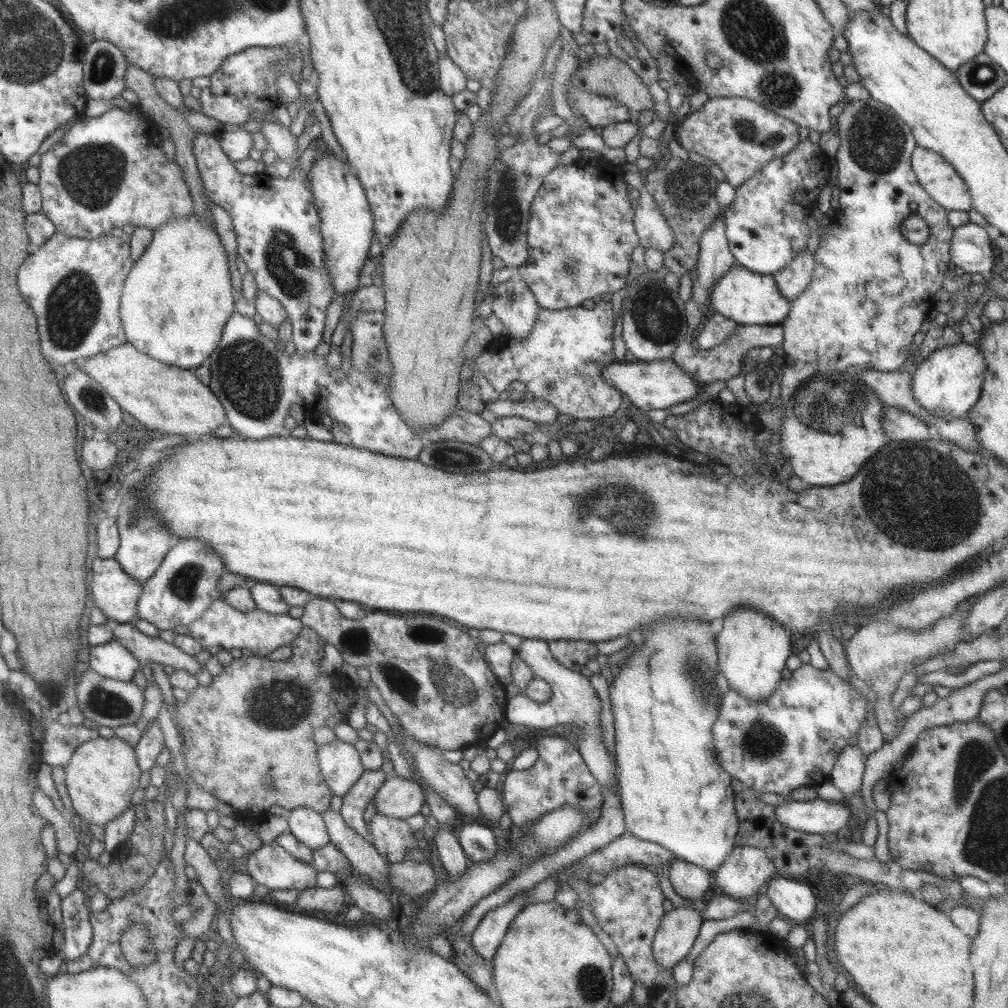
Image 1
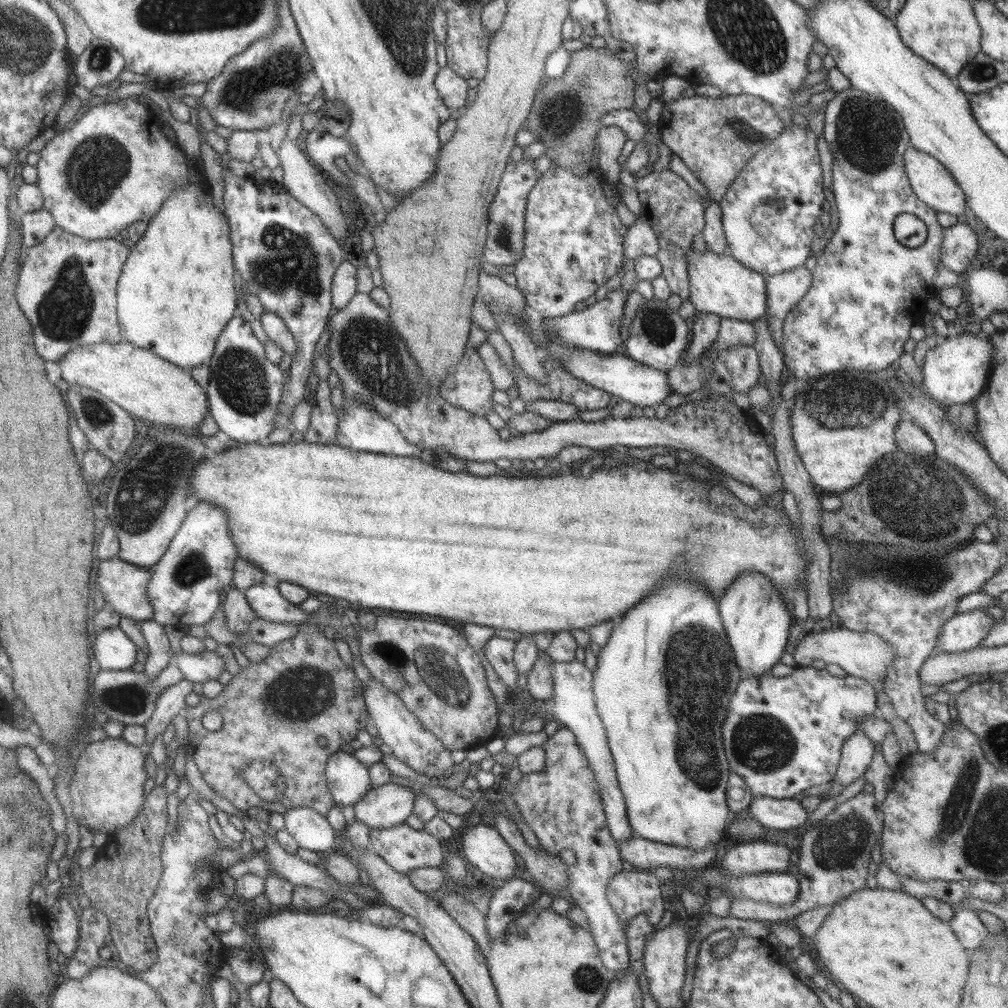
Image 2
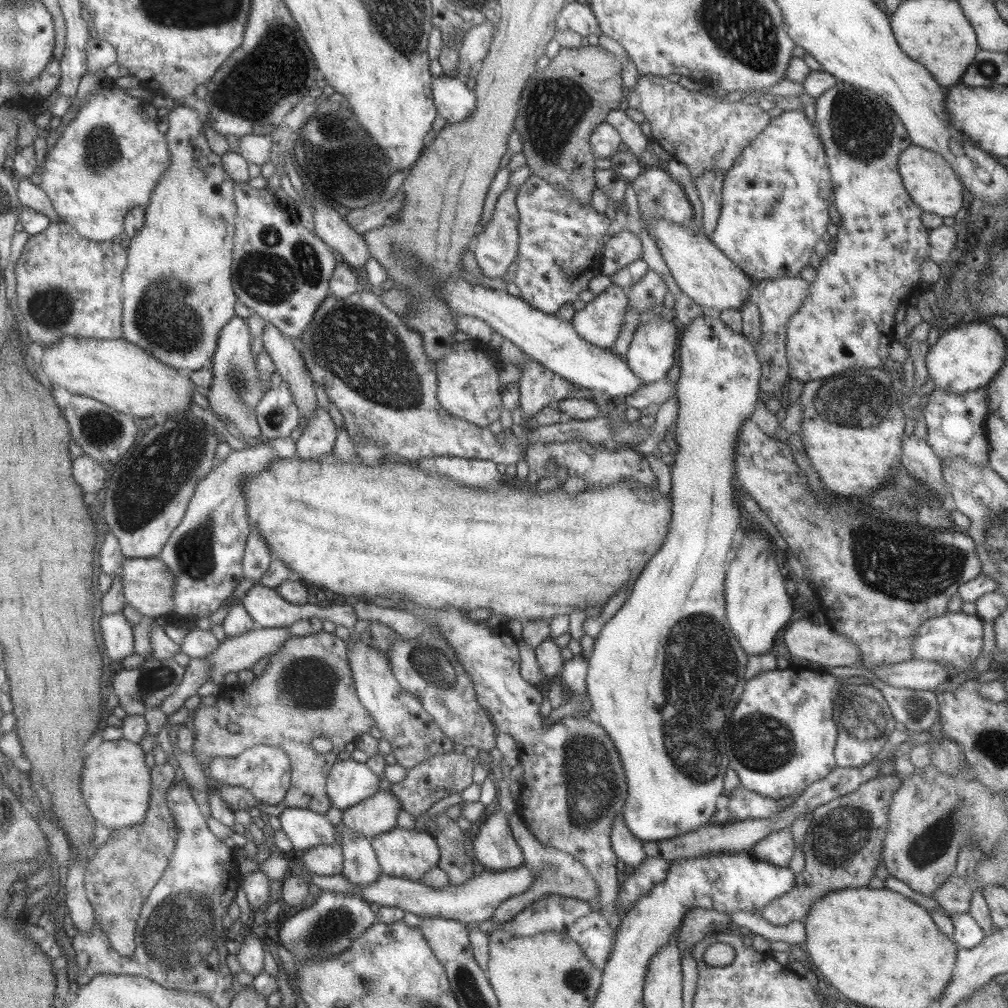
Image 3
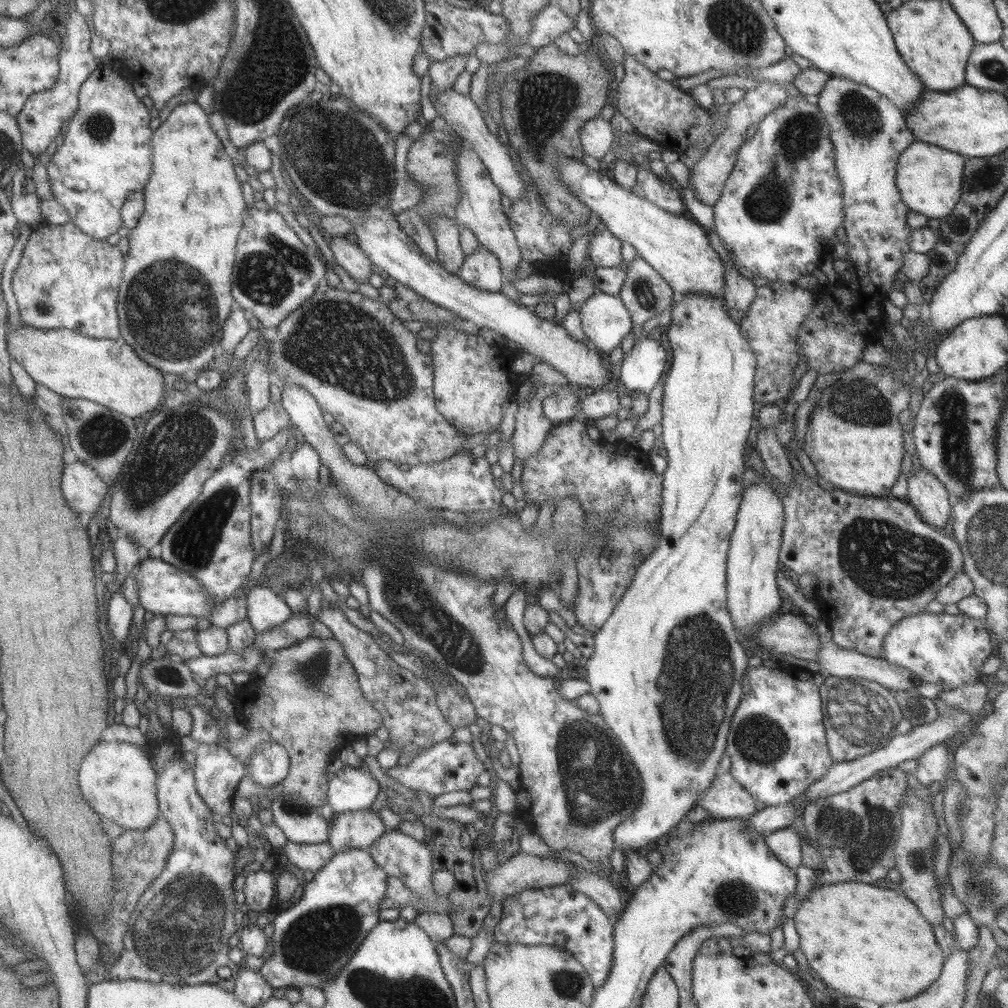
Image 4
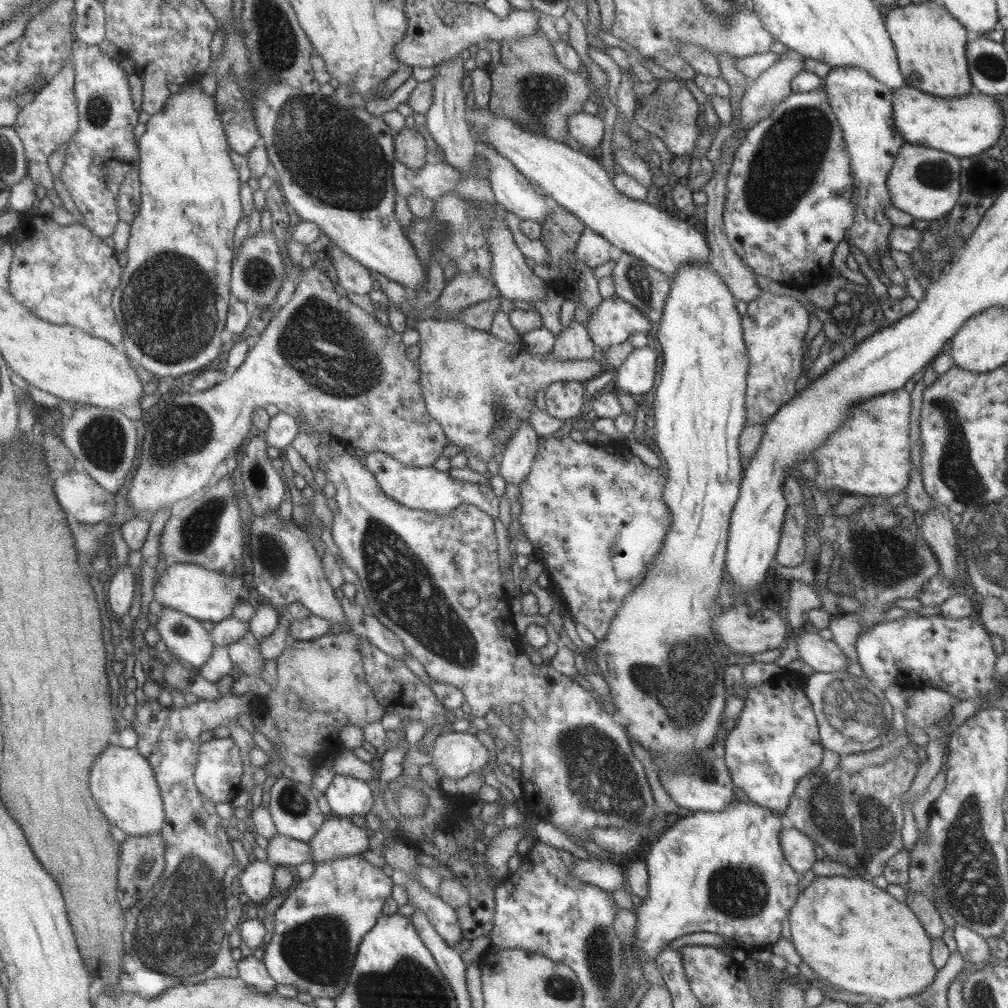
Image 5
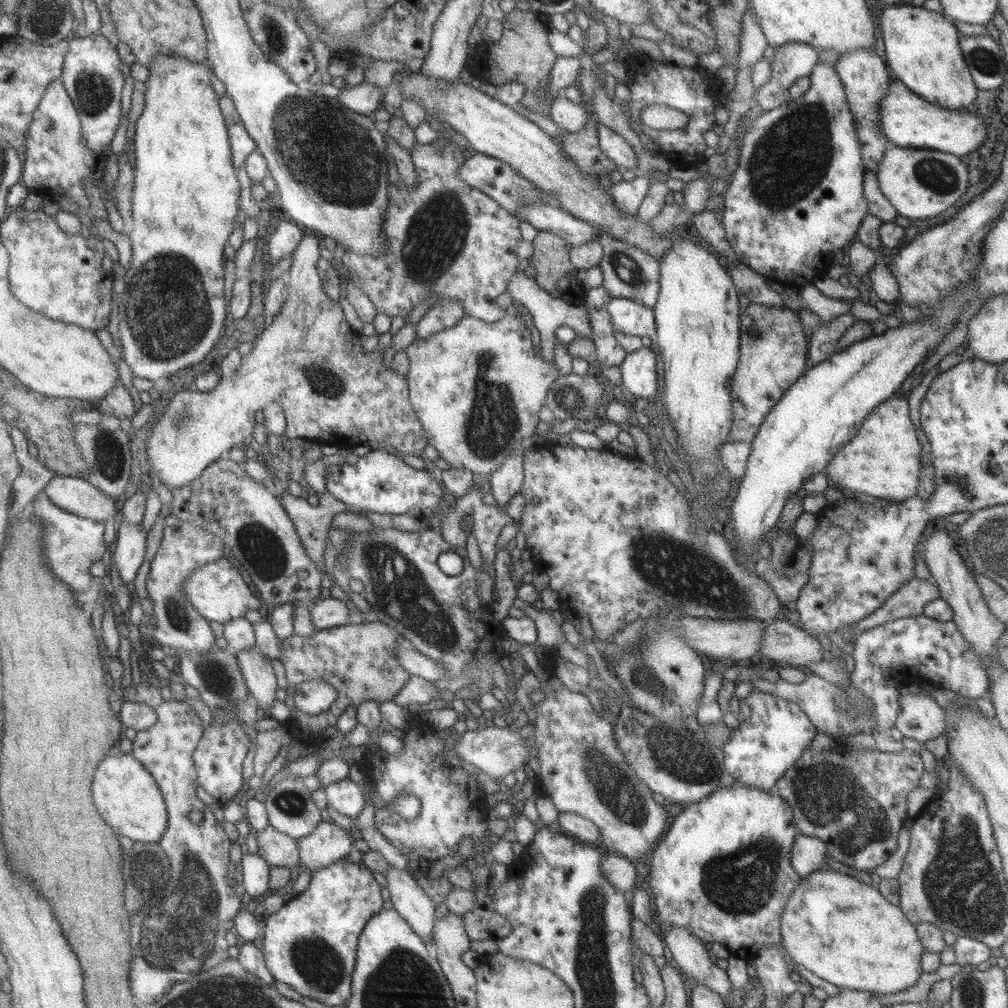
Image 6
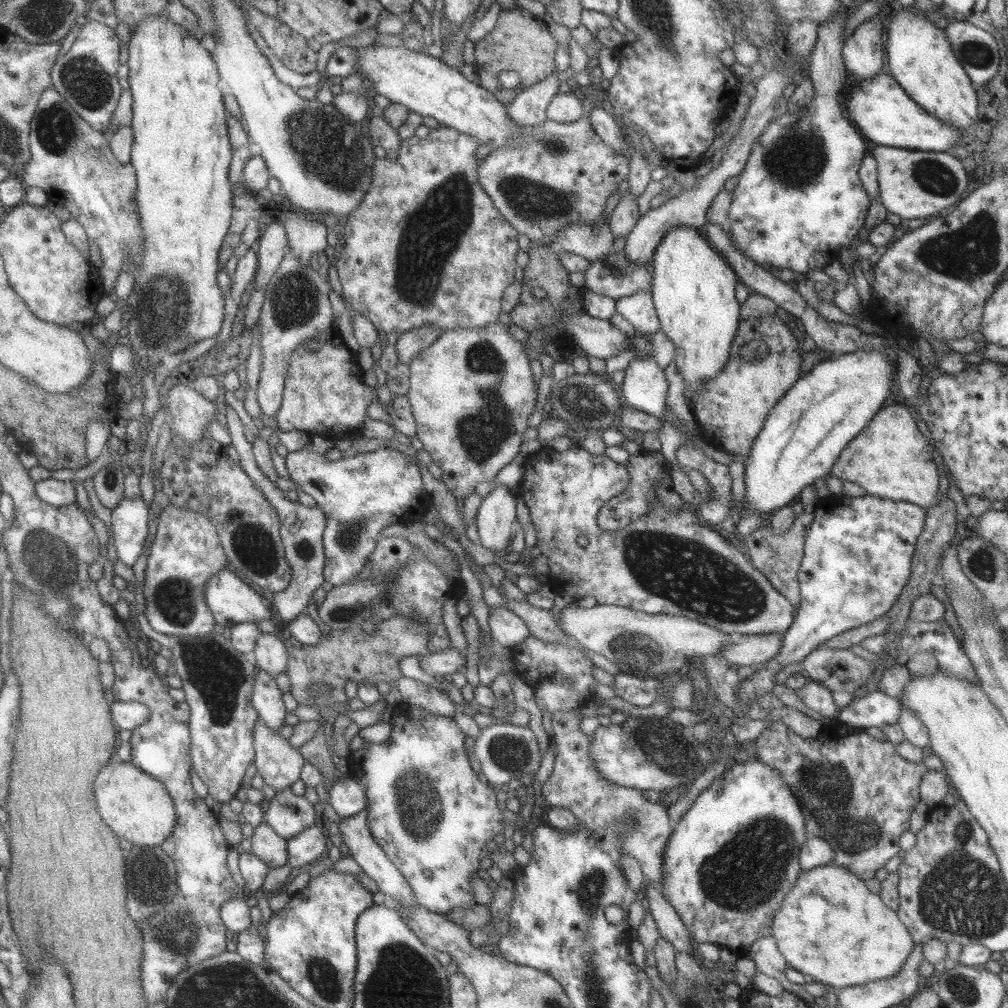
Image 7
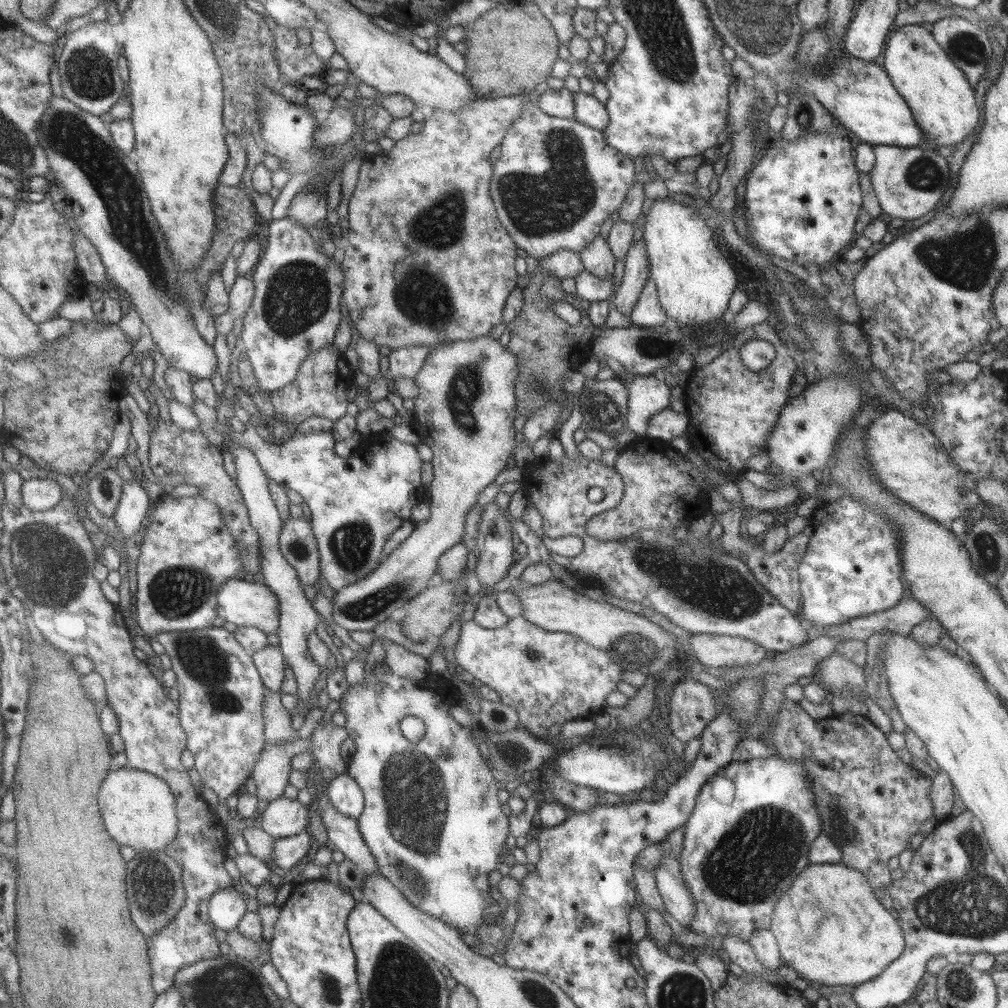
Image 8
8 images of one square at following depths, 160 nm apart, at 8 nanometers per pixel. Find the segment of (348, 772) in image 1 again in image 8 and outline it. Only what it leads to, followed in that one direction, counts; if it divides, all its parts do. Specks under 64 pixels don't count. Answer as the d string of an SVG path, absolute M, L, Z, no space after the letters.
M347 773L338 774L328 781L326 795L341 814L354 819L358 818L364 807L363 793Z

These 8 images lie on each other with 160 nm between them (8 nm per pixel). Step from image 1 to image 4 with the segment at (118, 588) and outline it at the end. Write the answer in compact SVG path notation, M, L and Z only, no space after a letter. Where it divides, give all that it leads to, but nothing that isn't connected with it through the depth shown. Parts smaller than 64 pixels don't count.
M143 555L137 567L137 575L133 577L137 586L139 604L143 610L153 615L194 616L196 619L207 619L211 615L213 609L209 596L203 594L203 588L199 586L199 582L195 582L195 578L185 574L184 570L179 570L159 558Z

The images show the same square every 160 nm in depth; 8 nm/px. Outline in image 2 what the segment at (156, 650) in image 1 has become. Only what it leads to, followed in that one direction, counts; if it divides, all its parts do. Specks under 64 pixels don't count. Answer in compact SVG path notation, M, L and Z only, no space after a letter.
M201 651L198 653L173 653L172 663L181 671L182 678L189 682L202 684L207 680L217 680L222 670L226 670L224 658L215 651Z

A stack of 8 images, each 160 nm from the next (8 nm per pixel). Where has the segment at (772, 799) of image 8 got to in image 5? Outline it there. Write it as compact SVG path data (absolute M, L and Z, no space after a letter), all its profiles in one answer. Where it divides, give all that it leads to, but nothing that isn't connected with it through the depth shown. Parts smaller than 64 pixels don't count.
M731 799L720 811L693 811L688 816L681 817L668 827L657 842L653 843L646 854L644 863L648 874L648 893L643 898L641 905L637 907L637 924L634 941L632 944L623 947L626 960L623 960L626 966L627 976L629 977L632 992L637 988L639 980L644 980L642 974L638 971L638 966L643 959L653 959L665 950L667 944L674 938L683 936L683 934L691 934L692 932L711 932L711 934L719 934L725 938L735 938L737 947L741 948L745 954L749 955L755 949L771 946L780 938L781 922L785 918L785 914L791 906L794 905L796 896L800 893L798 883L800 882L799 874L797 874L784 859L782 848L779 846L779 834L781 832L781 813L774 813L770 808L759 806L753 801L742 802L738 799Z

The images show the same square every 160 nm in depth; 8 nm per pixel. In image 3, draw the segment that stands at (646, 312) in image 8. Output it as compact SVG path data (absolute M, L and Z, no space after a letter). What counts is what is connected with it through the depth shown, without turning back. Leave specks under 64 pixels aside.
M608 285L572 315L570 323L583 340L609 350L622 329L627 307L624 290Z

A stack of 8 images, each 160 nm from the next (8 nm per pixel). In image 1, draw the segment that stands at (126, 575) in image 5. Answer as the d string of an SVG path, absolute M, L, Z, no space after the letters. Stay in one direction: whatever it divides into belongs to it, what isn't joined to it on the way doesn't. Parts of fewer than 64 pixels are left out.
M109 640L90 646L88 668L108 679L131 681L135 670L141 666L138 660L117 640Z

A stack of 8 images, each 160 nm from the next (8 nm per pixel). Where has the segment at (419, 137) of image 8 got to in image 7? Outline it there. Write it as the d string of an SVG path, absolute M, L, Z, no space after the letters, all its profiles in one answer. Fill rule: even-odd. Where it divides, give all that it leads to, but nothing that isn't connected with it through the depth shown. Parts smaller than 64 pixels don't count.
M550 74L545 79L532 84L519 92L511 104L505 105L507 117L517 125L517 127L539 126L545 122L546 107L551 98L558 94L560 81L557 76ZM439 125L438 128L431 128L428 131L428 135L424 137L417 137L415 135L406 138L401 141L401 148L397 150L397 158L391 162L387 158L376 158L373 160L373 165L371 165L371 182L368 186L367 192L363 195L362 201L359 201L359 204L351 210L350 216L347 216L347 222L345 222L344 228L340 228L340 235L344 238L344 245L341 247L340 255L335 258L335 268L338 276L338 280L341 284L342 297L345 299L345 302L349 304L349 308L353 310L354 314L362 314L366 320L371 322L372 327L377 332L384 332L385 334L391 334L391 332L397 332L398 335L405 334L408 330L413 330L414 328L423 328L425 324L430 324L435 328L438 328L442 333L445 330L455 330L456 328L480 328L481 326L487 326L491 323L497 323L497 316L499 316L500 302L504 293L504 290L513 282L513 270L516 267L516 254L518 251L518 234L506 221L501 217L500 212L493 206L491 199L485 194L483 187L477 182L478 179L478 168L479 160L475 157L475 149L478 144L475 142L475 137L471 135L462 133L461 131L453 130L453 128L447 128Z

